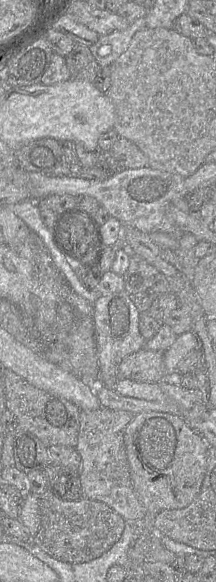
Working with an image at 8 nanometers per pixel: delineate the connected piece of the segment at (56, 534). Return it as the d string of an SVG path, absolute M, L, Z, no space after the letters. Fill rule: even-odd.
M50 490L39 498L41 525L31 540L44 553L67 563L90 562L107 552L122 536L127 522L105 503L82 498L63 501Z

